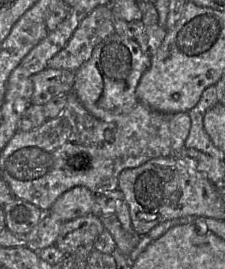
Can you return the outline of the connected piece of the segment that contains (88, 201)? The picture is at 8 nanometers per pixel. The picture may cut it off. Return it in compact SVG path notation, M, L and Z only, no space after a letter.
M76 186L58 197L49 211L66 222L95 212L95 197L87 187Z

